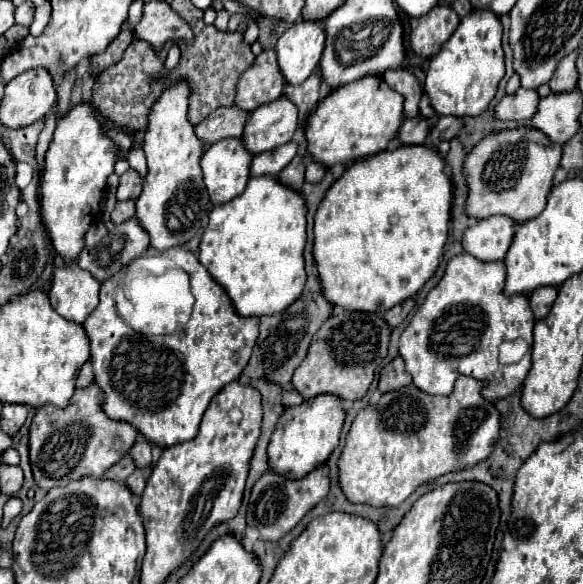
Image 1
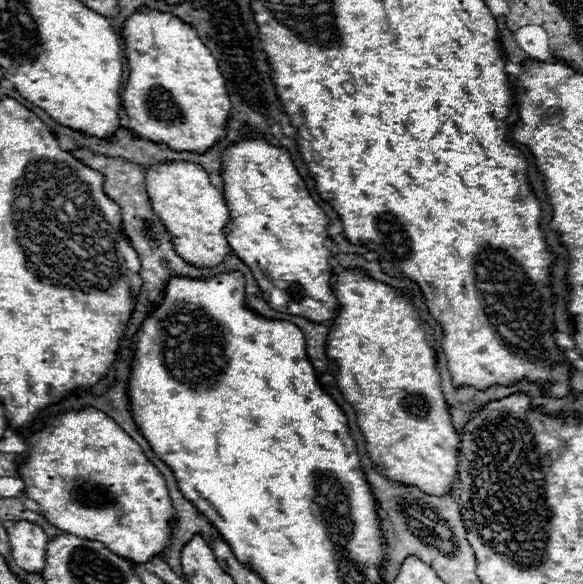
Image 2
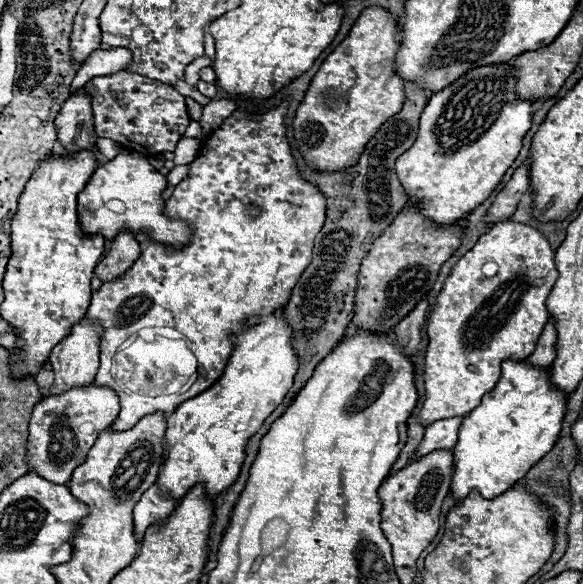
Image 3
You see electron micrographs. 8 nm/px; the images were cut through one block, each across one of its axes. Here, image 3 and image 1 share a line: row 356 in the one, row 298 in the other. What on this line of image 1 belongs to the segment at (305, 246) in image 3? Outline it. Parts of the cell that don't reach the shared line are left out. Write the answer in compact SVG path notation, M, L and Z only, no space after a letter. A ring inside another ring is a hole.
M149 247L145 255L133 260L112 278L102 282L100 304L86 318L82 328L86 330L86 336L90 340L94 382L104 394L102 410L112 420L132 424L138 434L142 434L148 442L160 448L190 440L198 432L200 420L212 396L218 394L222 386L242 374L258 338L258 318L238 316L224 288L214 282L214 278L200 264L200 260L184 248L170 248L159 252Z

